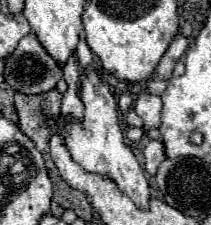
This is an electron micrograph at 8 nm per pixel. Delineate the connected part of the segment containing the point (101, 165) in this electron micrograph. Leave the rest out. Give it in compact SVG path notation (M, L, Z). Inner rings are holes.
M90 71L82 85L80 85L80 99L84 103L84 117L76 119L72 115L58 115L56 119L50 115L46 117L46 123L62 135L62 141L66 145L66 149L70 151L72 159L82 165L86 171L90 173L98 173L104 175L112 181L116 181L118 189L128 195L136 207L140 209L148 209L148 199L150 199L150 187L148 187L148 179L144 177L142 167L138 165L132 149L124 143L124 135L118 123L118 105L116 105L116 97L110 93L108 85L102 83L102 79L96 75L96 71ZM66 123L70 123L70 131L66 131Z

